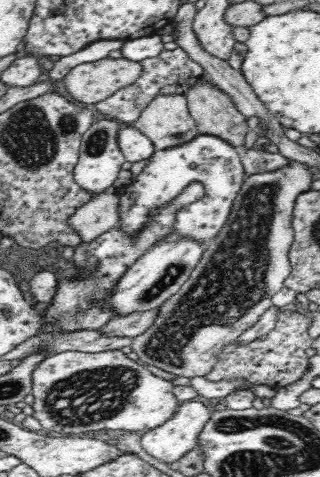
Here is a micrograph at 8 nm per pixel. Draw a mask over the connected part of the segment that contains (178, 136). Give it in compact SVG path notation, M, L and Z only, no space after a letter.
M186 95L154 97L132 126L146 135L158 151L179 147L198 135L196 122L188 109Z

